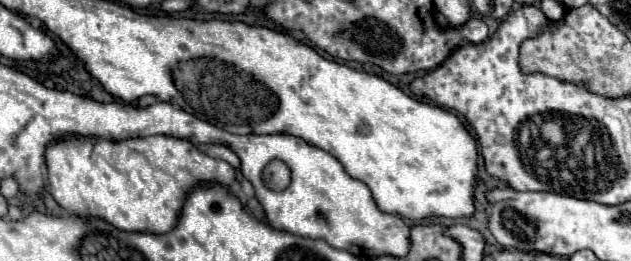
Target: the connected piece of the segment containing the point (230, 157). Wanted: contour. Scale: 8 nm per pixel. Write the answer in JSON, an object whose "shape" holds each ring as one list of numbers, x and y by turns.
{"shape":[[199,144,199,150,211,158,219,158,229,162,233,168,239,168,239,158,235,156,235,152,231,152,227,146,221,144]]}

